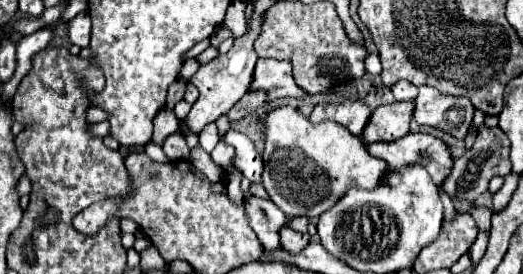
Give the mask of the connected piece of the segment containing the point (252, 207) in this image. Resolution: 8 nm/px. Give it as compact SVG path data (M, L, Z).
M247 178L241 181L241 189L245 197L245 215L249 217L249 225L259 237L259 241L263 243L263 247L273 249L279 245L277 229L287 221L287 217L277 209L277 205L273 205L273 201L252 195L250 184Z

